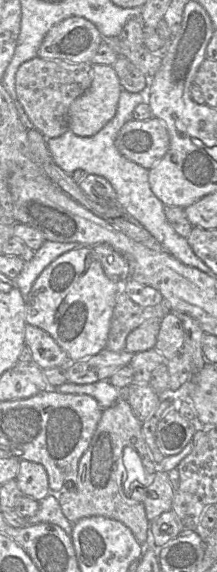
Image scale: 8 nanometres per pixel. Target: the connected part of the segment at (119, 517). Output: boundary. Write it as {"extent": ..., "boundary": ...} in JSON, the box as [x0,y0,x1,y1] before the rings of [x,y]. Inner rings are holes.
{"extent":[49,396,158,546],"boundary":[[[124,396],[113,406],[104,409],[90,444],[79,460],[77,472],[70,479],[74,483],[73,489],[69,490],[62,487],[59,492],[54,492],[49,488],[49,494],[59,500],[64,516],[71,523],[76,523],[86,517],[103,516],[123,523],[131,530],[141,545],[151,546],[150,521],[147,519],[143,502],[129,500],[125,496],[130,497],[133,494],[133,489],[139,491],[139,487],[143,487],[147,491],[158,471],[158,464],[154,462],[150,455],[141,426],[142,423],[134,415],[130,404]]]}

